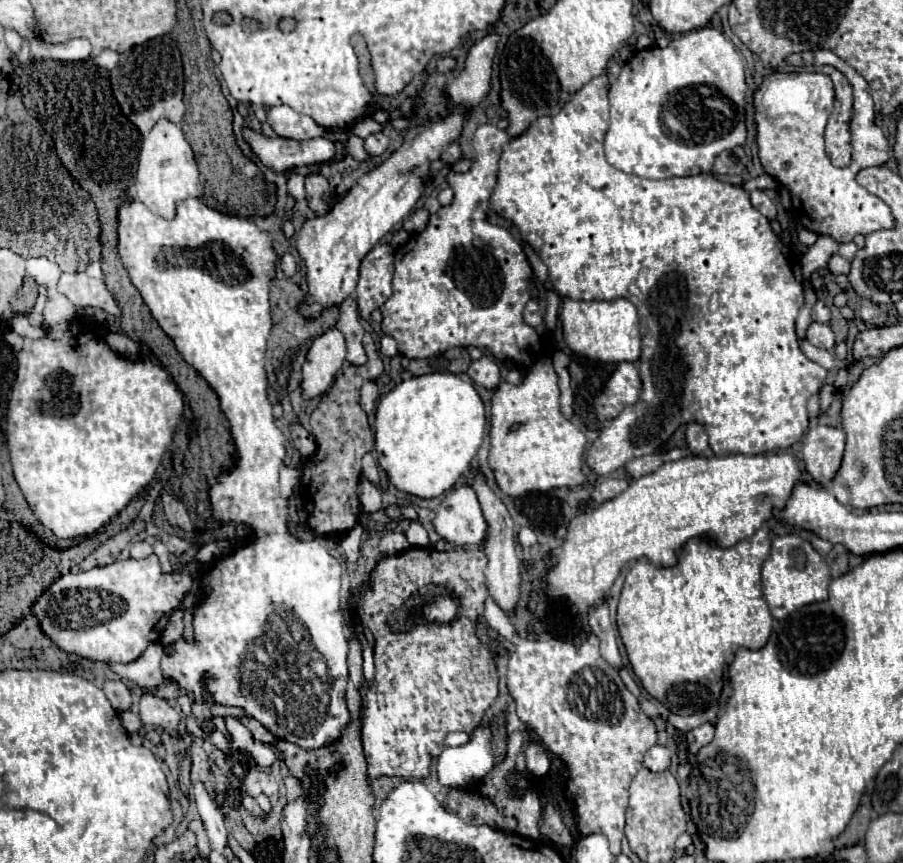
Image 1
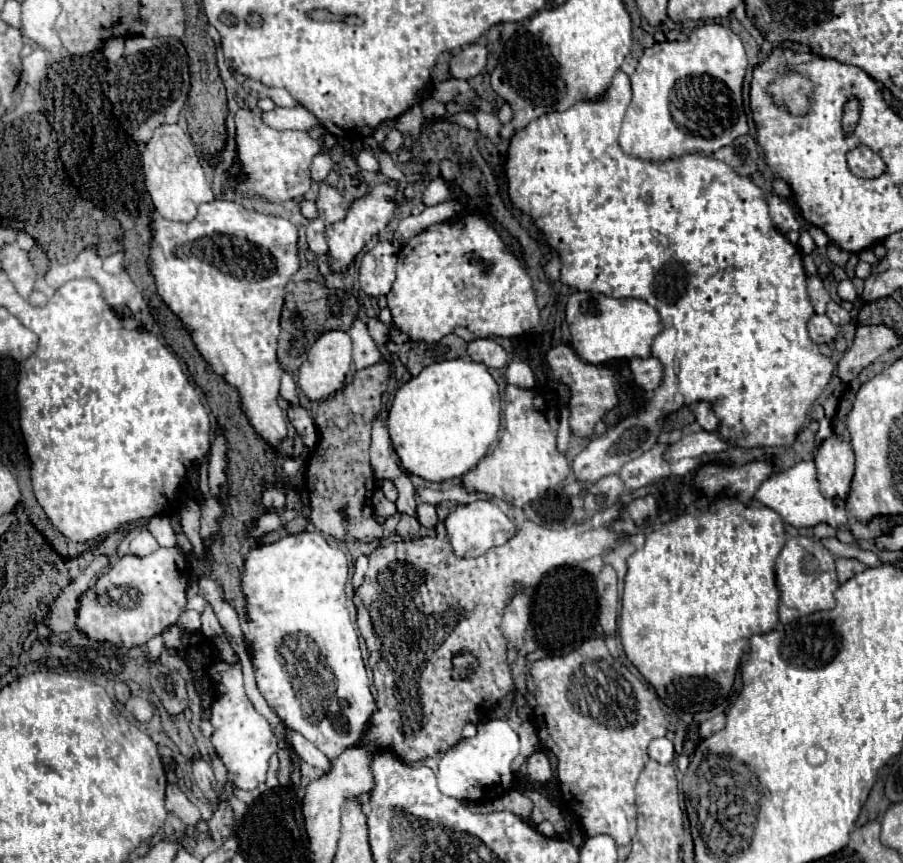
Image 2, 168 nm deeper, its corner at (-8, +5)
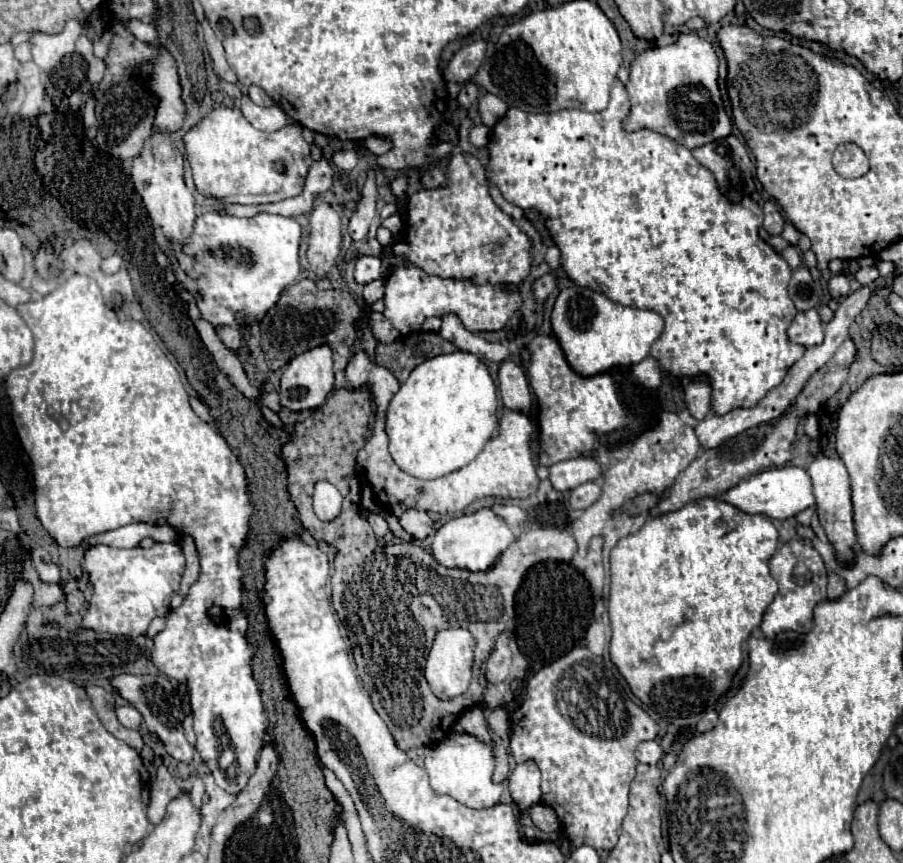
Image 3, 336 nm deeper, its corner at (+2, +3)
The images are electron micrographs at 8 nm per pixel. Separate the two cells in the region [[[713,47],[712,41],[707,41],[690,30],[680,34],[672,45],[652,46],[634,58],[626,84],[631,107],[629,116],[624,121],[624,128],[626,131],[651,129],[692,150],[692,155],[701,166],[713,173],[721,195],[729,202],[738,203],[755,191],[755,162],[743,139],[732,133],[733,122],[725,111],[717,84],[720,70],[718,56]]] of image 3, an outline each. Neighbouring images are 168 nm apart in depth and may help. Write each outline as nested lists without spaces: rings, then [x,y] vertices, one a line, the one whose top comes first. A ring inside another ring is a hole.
[[[690,30],[680,34],[672,45],[652,46],[634,58],[626,84],[631,107],[629,116],[624,121],[625,130],[651,129],[677,141],[689,150],[732,135],[733,122],[725,111],[717,84],[720,70],[718,56],[713,47],[712,41],[707,41]]]
[[[732,134],[713,143],[707,143],[702,147],[695,147],[692,155],[701,166],[706,167],[713,173],[719,192],[729,202],[738,203],[744,197],[751,196],[755,191],[755,162],[743,139]]]

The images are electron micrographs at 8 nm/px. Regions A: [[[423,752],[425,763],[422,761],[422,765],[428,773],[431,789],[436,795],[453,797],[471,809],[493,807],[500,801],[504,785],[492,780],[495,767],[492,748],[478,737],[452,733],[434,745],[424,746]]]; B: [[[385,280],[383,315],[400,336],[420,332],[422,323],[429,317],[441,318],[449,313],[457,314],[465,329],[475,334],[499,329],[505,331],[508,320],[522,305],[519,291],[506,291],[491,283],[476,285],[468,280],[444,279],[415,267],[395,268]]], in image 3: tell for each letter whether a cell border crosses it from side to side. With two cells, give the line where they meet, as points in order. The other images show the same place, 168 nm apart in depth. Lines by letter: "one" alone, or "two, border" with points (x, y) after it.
A: one
B: one

